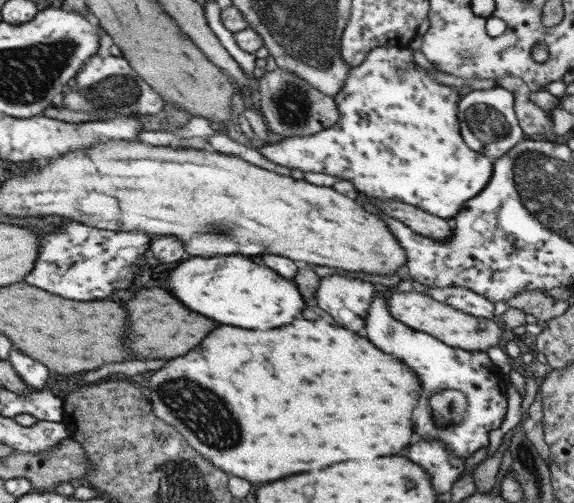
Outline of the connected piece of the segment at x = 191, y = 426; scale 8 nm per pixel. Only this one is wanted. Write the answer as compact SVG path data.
M297 319L297 321L291 321L291 325L287 323L279 329L269 329L269 331L253 331L253 329L221 325L221 327L213 329L199 343L197 349L191 349L183 357L175 357L175 359L167 361L165 367L157 369L149 377L149 401L151 401L153 413L167 425L175 427L175 431L185 437L187 444L193 449L197 449L215 467L219 467L235 477L253 481L253 483L263 483L263 481L267 483L267 481L277 481L287 475L295 475L295 473L325 469L339 461L371 459L371 457L393 455L393 453L401 451L403 447L407 447L411 443L411 435L413 435L411 411L413 411L417 397L419 397L419 381L395 357L385 355L383 351L375 349L375 345L371 345L367 339L363 339L343 327L335 327L325 321L307 321L307 319Z

